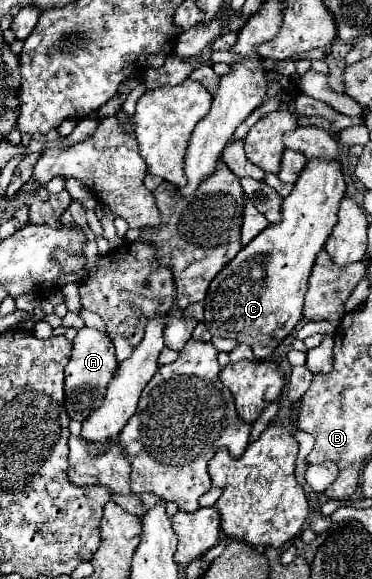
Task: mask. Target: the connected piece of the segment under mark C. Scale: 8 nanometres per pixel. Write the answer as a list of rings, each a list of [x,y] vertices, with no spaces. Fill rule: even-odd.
[[[310,159],[306,163],[294,185],[294,191],[282,203],[282,221],[278,225],[268,225],[260,235],[256,235],[250,245],[242,247],[242,251],[210,283],[208,295],[204,299],[204,323],[212,335],[234,339],[252,347],[256,361],[264,361],[274,353],[274,349],[290,335],[290,331],[302,319],[308,277],[314,267],[316,255],[324,249],[324,243],[330,237],[332,227],[336,225],[336,211],[344,197],[344,191],[346,183],[338,161]]]

